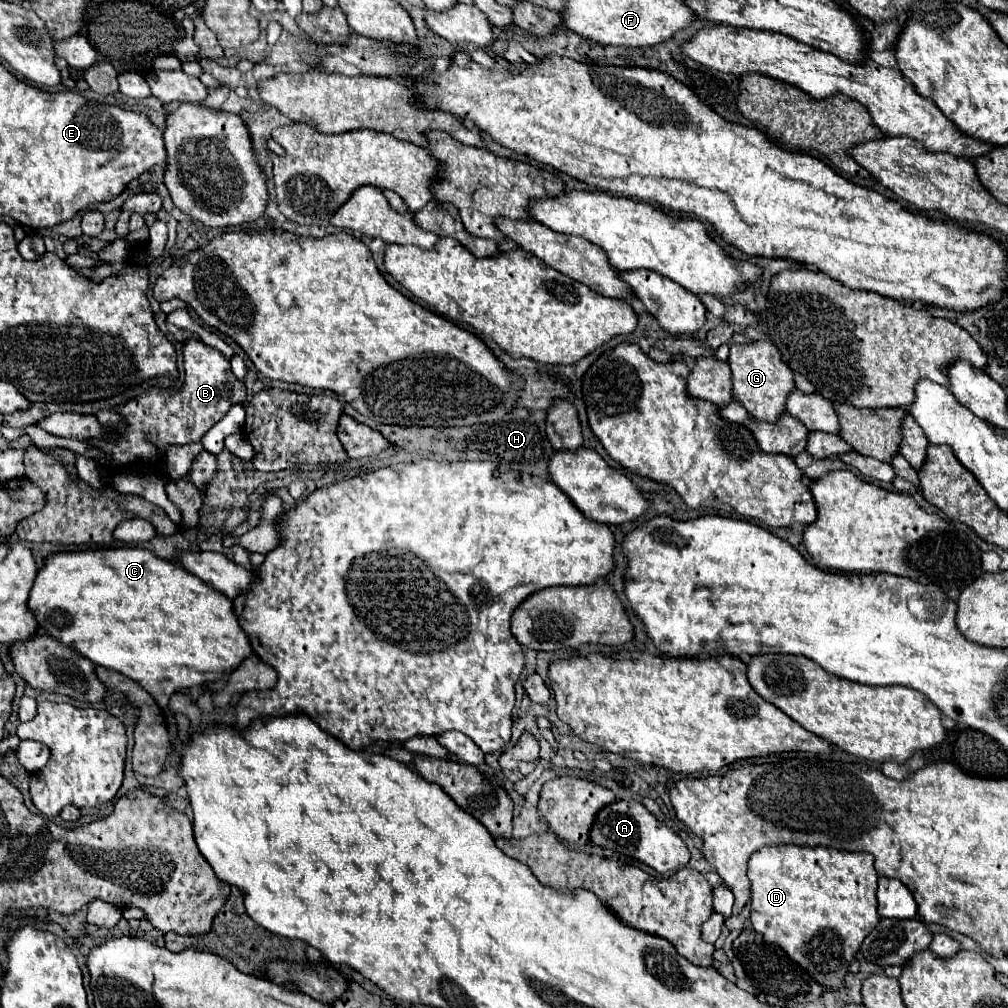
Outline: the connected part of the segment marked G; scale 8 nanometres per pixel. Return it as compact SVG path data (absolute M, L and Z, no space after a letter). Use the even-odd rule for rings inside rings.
M753 341L753 343L733 343L729 347L731 367L731 383L733 383L733 397L739 401L755 419L761 421L777 421L781 413L785 413L785 399L795 387L793 371L783 363L779 351L771 341Z

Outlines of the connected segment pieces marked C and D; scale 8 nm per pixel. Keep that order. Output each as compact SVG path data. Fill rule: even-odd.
M119 547L55 553L47 559L43 569L39 569L29 605L47 635L75 647L77 653L83 653L83 657L91 659L95 665L103 665L131 677L147 693L151 693L161 709L167 707L173 693L193 685L219 681L253 653L249 639L235 617L231 599L183 567L167 559L159 559L149 549Z
M769 845L749 859L751 879L751 925L767 943L779 945L795 963L799 963L815 981L825 987L837 987L847 975L849 963L855 959L863 939L879 923L877 915L877 871L871 853L851 853L833 847L801 847L801 845Z

